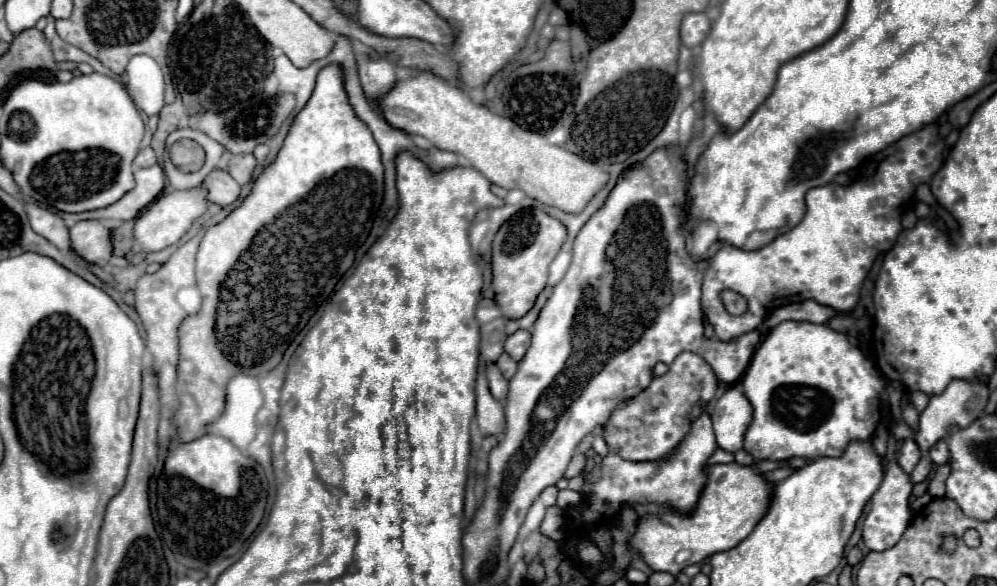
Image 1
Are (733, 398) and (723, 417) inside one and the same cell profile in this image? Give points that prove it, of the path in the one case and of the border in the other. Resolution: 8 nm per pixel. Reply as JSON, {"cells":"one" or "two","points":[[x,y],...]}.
{"cells":"one","points":[[734,418]]}

